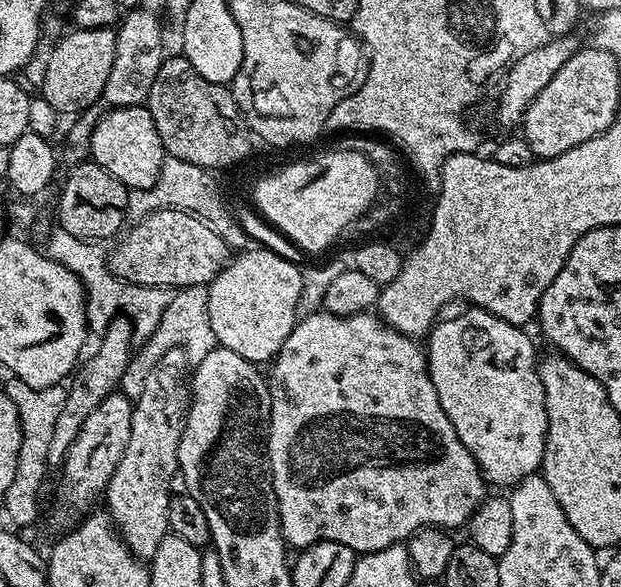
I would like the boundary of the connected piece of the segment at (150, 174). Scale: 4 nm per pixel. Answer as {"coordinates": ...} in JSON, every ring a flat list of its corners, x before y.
{"coordinates":[[140,104,106,110,89,139,92,163,103,166,107,174,119,178,119,182,123,182,130,190,155,186,166,155,159,130,155,130,155,118,151,118,148,107]]}

